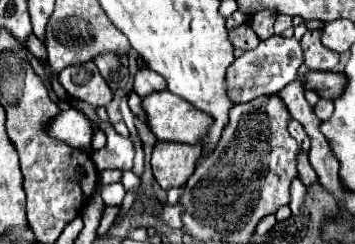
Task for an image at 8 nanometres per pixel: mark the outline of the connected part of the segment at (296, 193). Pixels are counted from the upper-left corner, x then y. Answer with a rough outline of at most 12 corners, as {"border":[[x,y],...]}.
{"border":[[299,177],[291,181],[291,207],[293,213],[301,209],[305,185]]}

